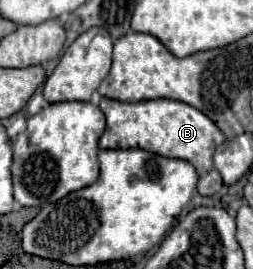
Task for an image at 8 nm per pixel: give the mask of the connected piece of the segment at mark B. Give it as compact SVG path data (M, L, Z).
M101 99L101 111L107 117L107 129L99 139L100 149L131 149L139 147L163 157L189 161L199 175L213 167L213 151L225 141L217 125L199 109L173 99L151 99L139 103L123 103L115 99Z

